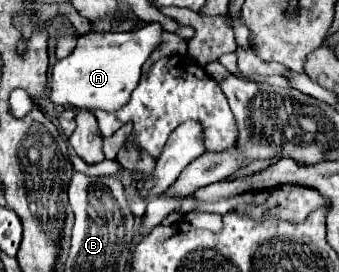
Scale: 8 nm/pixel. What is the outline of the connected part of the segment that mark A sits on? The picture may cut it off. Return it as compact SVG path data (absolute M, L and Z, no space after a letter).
M156 22L144 24L134 32L90 32L78 38L76 50L56 62L52 70L52 88L50 102L56 106L72 106L72 108L106 108L118 110L128 100L132 90L138 86L142 66L150 58L150 54L158 48L162 34L162 26Z

